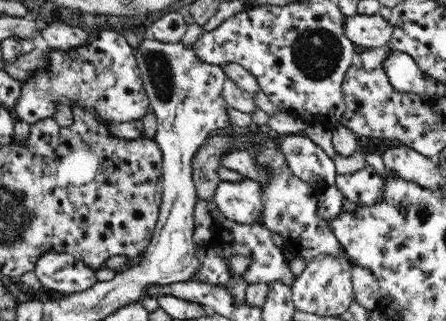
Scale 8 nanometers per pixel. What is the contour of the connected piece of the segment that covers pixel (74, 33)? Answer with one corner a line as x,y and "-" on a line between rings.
62,22
45,25
41,35
50,49
62,51
62,53
75,51
77,47
83,47
89,37
89,34
79,27
69,26

